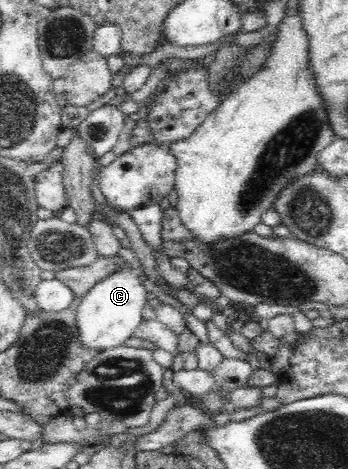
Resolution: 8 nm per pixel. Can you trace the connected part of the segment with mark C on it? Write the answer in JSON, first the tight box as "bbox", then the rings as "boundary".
{"bbox":[76,263,148,352],"boundary":[[[127,263],[103,280],[97,281],[87,294],[80,297],[80,303],[76,308],[76,327],[80,331],[81,345],[103,352],[125,345],[125,342],[134,335],[136,328],[144,319],[141,310],[148,301],[146,297],[148,292],[138,273]]]}

